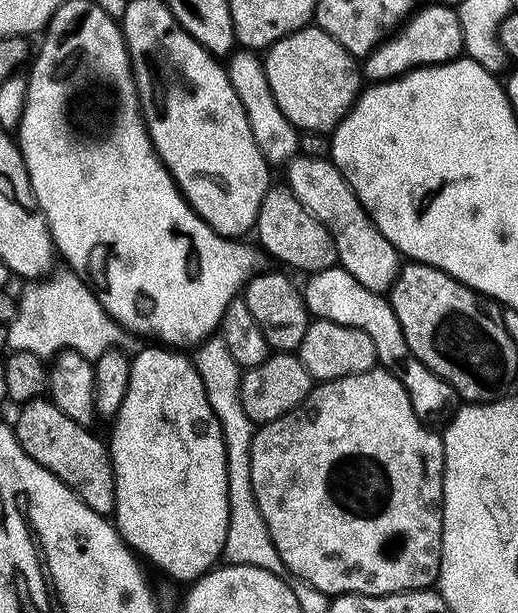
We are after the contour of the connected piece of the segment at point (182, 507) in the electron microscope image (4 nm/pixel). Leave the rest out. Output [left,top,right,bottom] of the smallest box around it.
[107,344,230,584]

